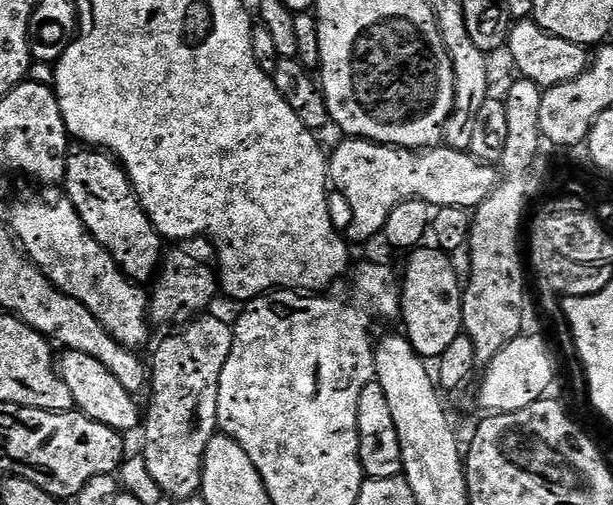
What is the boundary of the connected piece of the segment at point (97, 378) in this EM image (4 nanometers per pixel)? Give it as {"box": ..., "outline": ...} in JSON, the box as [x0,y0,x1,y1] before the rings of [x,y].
{"box":[58,350,142,433],"outline":[[[65,350],[63,354],[64,356],[61,359],[59,356],[58,359],[58,370],[66,381],[66,389],[70,389],[74,397],[75,410],[102,425],[110,425],[110,429],[121,433],[129,433],[128,431],[134,430],[135,427],[137,430],[141,426],[142,407],[141,404],[140,407],[136,404],[137,396],[128,391],[126,385],[122,385],[122,381],[118,381],[114,373],[110,373],[110,369],[106,369],[102,361],[81,351]]]}

